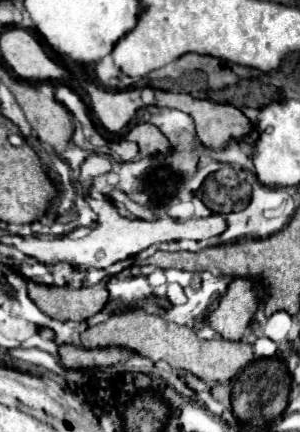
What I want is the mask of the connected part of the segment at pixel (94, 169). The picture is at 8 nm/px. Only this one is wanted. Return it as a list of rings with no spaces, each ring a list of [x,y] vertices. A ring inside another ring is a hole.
[[[89,155],[87,161],[81,165],[81,181],[87,181],[87,187],[93,185],[93,179],[103,175],[103,173],[109,173],[113,169],[113,163],[107,155]]]

